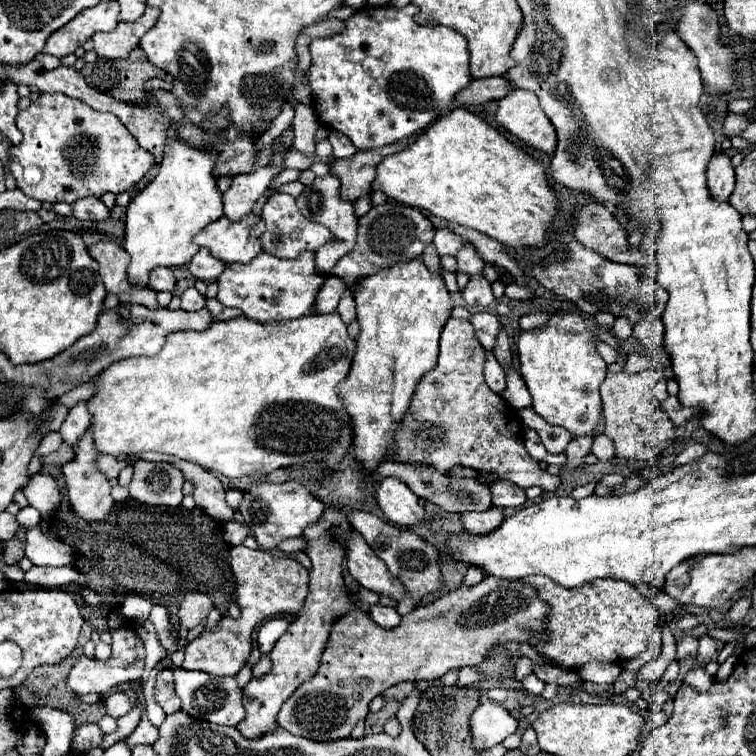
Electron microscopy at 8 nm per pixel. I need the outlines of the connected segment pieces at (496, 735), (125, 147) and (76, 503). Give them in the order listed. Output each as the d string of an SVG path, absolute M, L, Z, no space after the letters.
M482 703L470 717L470 735L472 747L482 751L496 743L502 743L504 737L512 735L518 727L518 721L496 703Z
M42 93L26 111L18 113L16 125L24 139L8 149L10 173L18 189L38 201L76 203L88 195L102 197L106 191L122 193L156 163L116 115L96 111L68 95Z
M86 431L86 435L74 447L74 453L76 453L74 459L62 467L70 505L72 505L74 513L80 519L84 519L84 521L102 521L110 513L114 501L110 497L110 483L108 483L108 479L94 469L94 459L98 457L98 453L94 449L94 441L92 441L92 433L90 431Z

